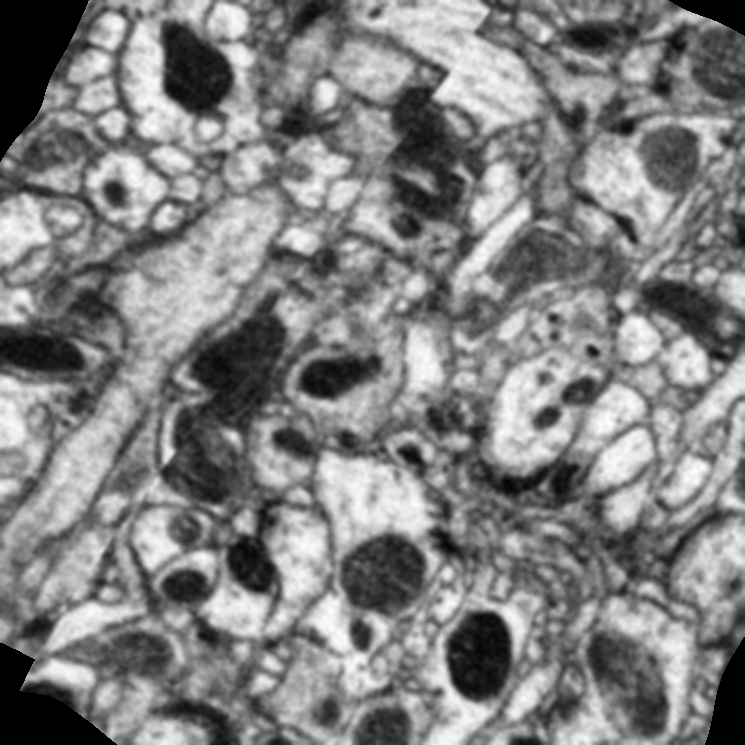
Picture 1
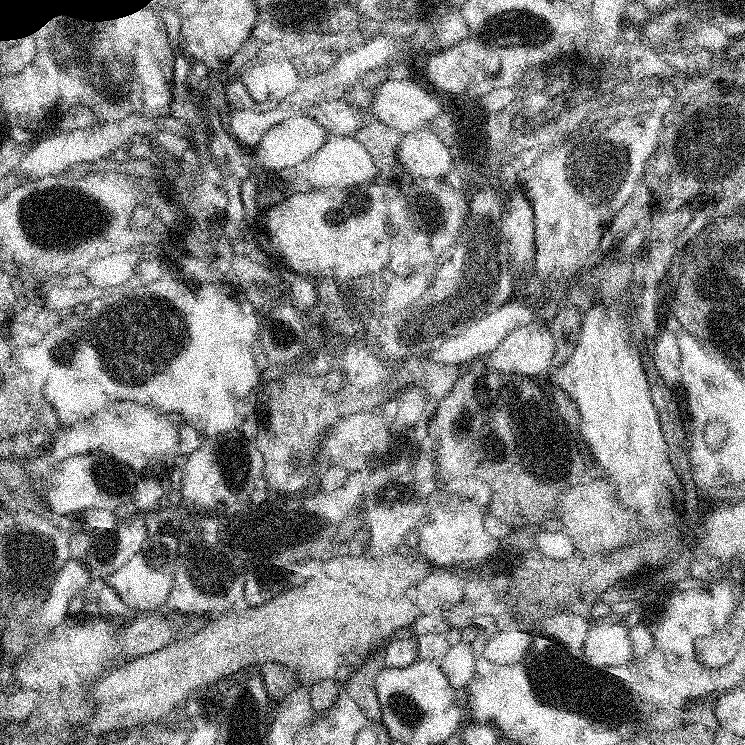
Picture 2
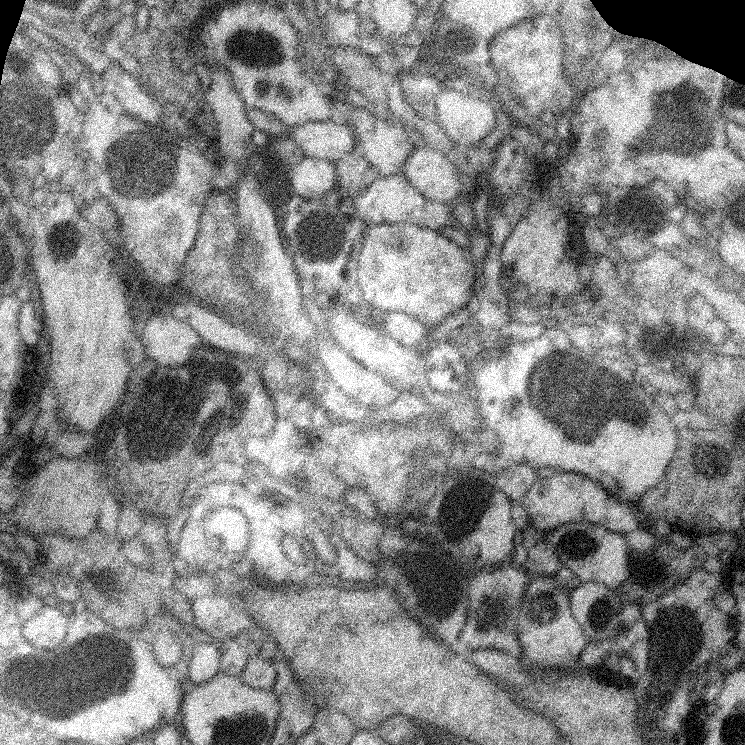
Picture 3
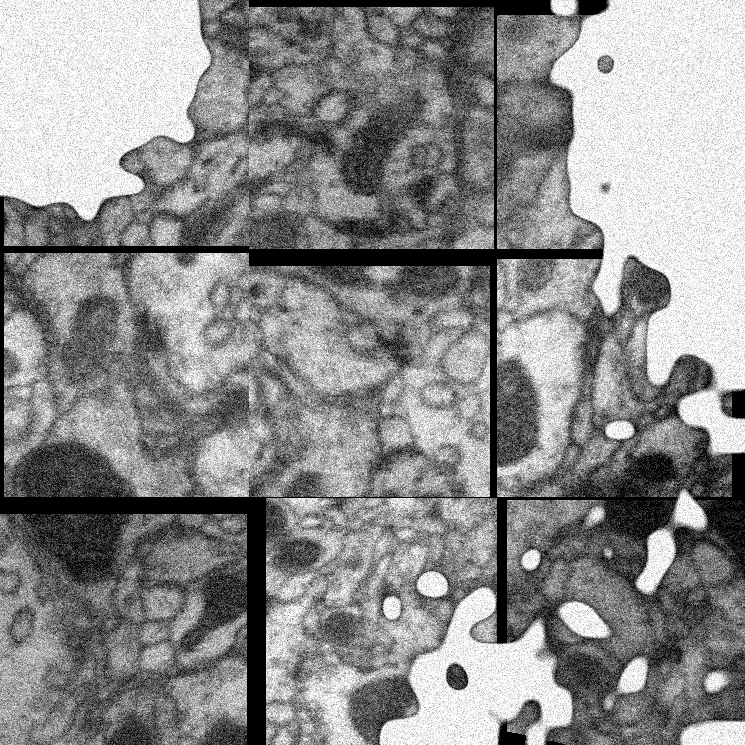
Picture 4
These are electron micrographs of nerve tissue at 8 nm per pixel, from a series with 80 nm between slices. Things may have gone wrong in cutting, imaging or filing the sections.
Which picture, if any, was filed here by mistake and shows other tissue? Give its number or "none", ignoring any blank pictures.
none

